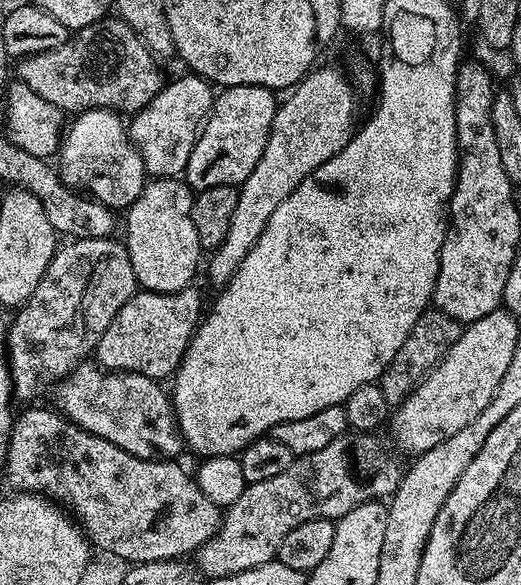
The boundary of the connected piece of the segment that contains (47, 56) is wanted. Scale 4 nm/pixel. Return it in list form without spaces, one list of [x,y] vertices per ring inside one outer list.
[[[103,18],[87,28],[77,29],[64,46],[56,50],[44,50],[40,54],[23,56],[17,61],[16,76],[23,80],[44,102],[61,108],[63,113],[77,114],[90,108],[108,108],[119,114],[139,112],[161,90],[164,83],[159,61],[151,56],[144,42],[121,18]]]

